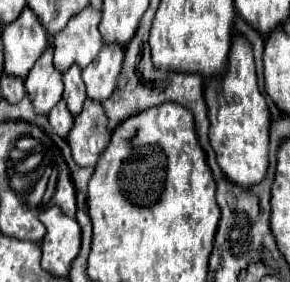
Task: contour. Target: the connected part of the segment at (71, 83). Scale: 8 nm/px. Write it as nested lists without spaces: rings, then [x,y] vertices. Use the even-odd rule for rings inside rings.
[[[72,65],[64,73],[64,101],[72,115],[78,115],[86,101],[86,85],[84,85],[80,73],[82,73],[82,69],[76,65]]]

